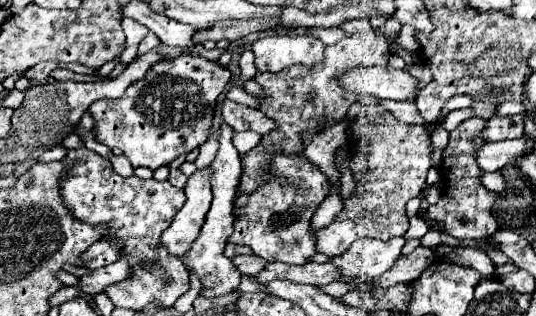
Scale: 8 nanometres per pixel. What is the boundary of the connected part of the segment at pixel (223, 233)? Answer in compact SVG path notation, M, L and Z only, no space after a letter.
M221 121L219 125L219 151L215 155L215 161L211 163L211 191L213 191L213 203L211 203L211 209L207 213L207 221L201 229L201 235L197 237L197 241L191 245L191 249L187 251L187 255L181 257L183 265L193 271L199 281L201 281L201 291L199 295L201 297L219 297L219 295L227 295L231 291L235 291L241 283L241 273L239 269L233 265L233 261L229 257L223 255L223 249L225 249L225 243L227 239L231 237L231 231L233 231L233 201L235 201L235 195L237 195L237 185L239 185L239 179L243 175L243 167L241 167L241 155L239 151L235 149L233 145L233 129Z

